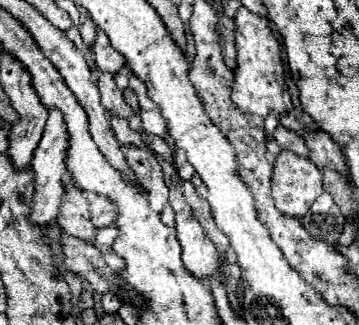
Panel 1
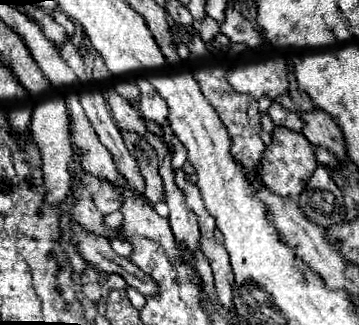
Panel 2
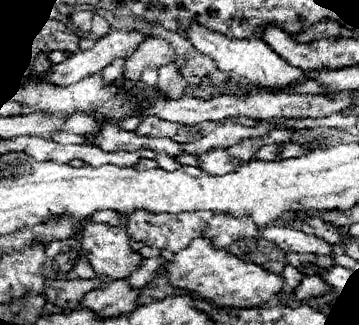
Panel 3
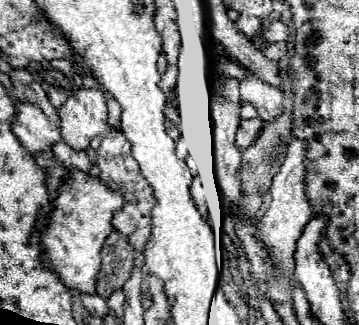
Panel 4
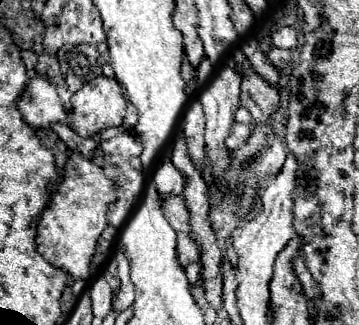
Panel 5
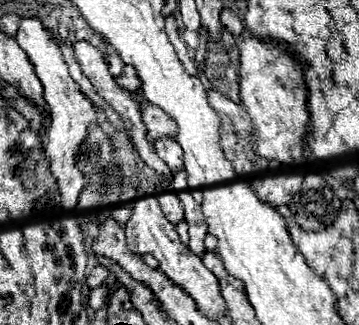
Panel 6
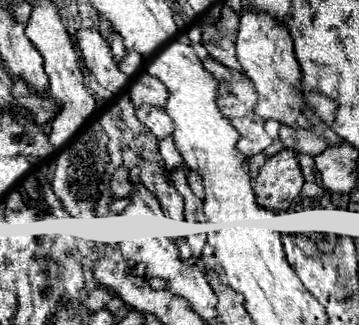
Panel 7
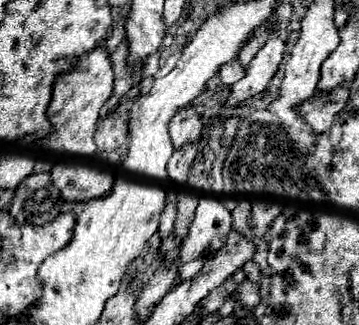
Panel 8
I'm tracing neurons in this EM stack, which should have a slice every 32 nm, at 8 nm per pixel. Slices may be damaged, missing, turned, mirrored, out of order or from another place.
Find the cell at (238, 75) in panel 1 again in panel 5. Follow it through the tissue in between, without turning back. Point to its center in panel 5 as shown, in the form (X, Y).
(67, 233)

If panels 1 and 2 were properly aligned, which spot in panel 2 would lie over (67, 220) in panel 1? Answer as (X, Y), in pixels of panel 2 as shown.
(73, 206)

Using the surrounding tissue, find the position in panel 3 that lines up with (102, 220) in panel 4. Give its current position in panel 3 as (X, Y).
(211, 257)

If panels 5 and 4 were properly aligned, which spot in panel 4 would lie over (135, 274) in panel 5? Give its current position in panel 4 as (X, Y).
(169, 289)

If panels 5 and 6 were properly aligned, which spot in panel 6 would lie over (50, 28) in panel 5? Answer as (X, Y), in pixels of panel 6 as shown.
(357, 233)

